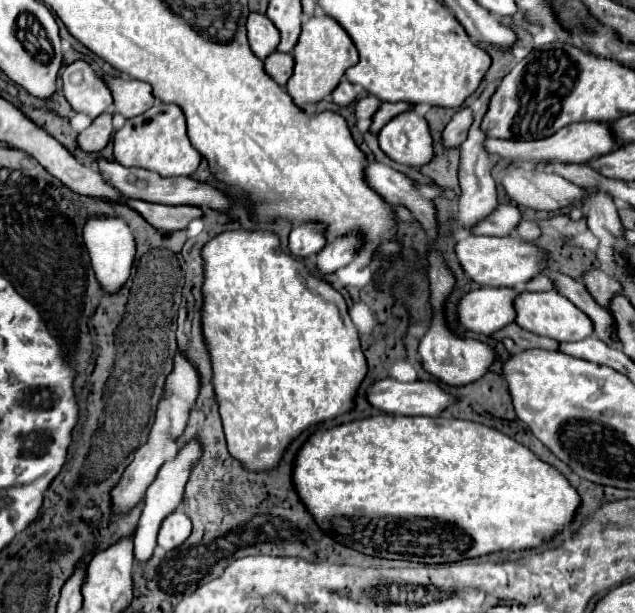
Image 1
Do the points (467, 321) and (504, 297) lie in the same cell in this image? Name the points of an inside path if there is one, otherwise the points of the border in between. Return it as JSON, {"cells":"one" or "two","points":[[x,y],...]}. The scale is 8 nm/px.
{"cells":"one","points":[[469,311]]}

